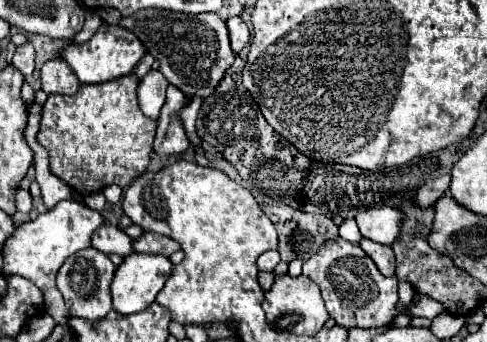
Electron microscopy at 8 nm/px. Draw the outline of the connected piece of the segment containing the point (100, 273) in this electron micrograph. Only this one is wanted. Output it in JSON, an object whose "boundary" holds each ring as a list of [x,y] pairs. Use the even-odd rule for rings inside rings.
{"boundary":[[[81,249],[69,257],[59,273],[57,273],[57,289],[65,297],[69,317],[79,317],[87,319],[91,323],[101,321],[109,311],[111,311],[111,295],[109,295],[109,285],[115,273],[115,265],[105,253],[99,253],[97,249]]]}

